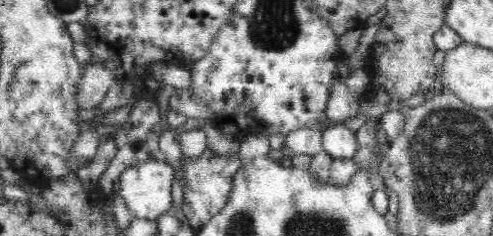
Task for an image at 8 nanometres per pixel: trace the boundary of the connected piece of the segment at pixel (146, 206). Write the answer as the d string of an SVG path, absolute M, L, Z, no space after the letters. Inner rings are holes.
M162 158L149 160L125 169L120 175L120 195L125 200L127 208L136 216L149 220L159 219L161 215L171 213L171 182L175 170Z

